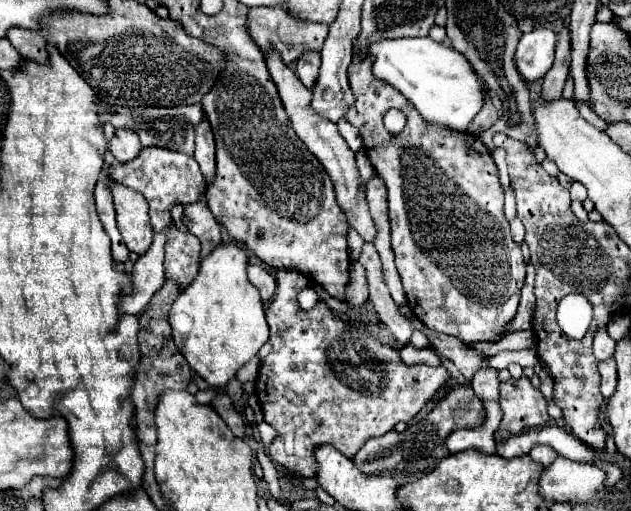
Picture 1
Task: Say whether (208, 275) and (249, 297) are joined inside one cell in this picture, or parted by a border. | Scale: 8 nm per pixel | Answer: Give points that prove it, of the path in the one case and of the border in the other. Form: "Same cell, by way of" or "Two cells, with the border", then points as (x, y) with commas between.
Same cell, by way of (227, 291)

